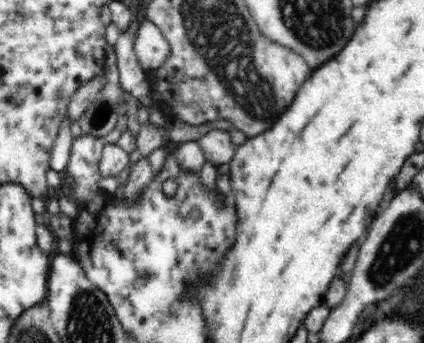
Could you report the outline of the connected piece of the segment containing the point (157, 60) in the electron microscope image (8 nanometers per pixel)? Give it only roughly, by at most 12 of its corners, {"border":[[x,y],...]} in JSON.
{"border":[[139,19],[133,44],[146,71],[162,66],[170,45],[158,25]]}

